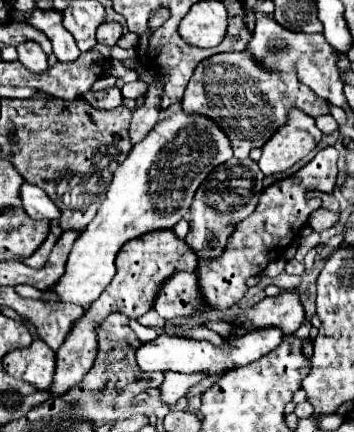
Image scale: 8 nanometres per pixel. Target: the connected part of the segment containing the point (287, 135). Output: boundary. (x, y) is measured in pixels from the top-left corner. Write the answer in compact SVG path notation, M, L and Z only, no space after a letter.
M290 109L286 125L282 125L262 147L258 161L264 175L282 173L296 161L306 157L320 141L322 131L316 127L314 117L304 111Z

